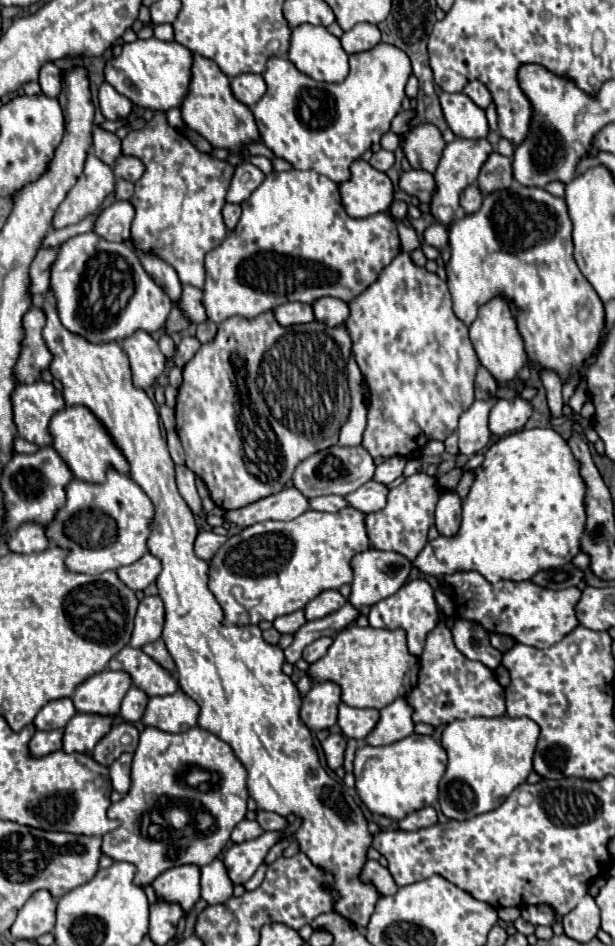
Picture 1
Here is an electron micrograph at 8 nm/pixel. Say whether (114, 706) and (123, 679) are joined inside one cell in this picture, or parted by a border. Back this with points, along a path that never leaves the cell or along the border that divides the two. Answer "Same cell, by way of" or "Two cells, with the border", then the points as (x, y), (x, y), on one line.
Same cell, by way of (123, 686)

